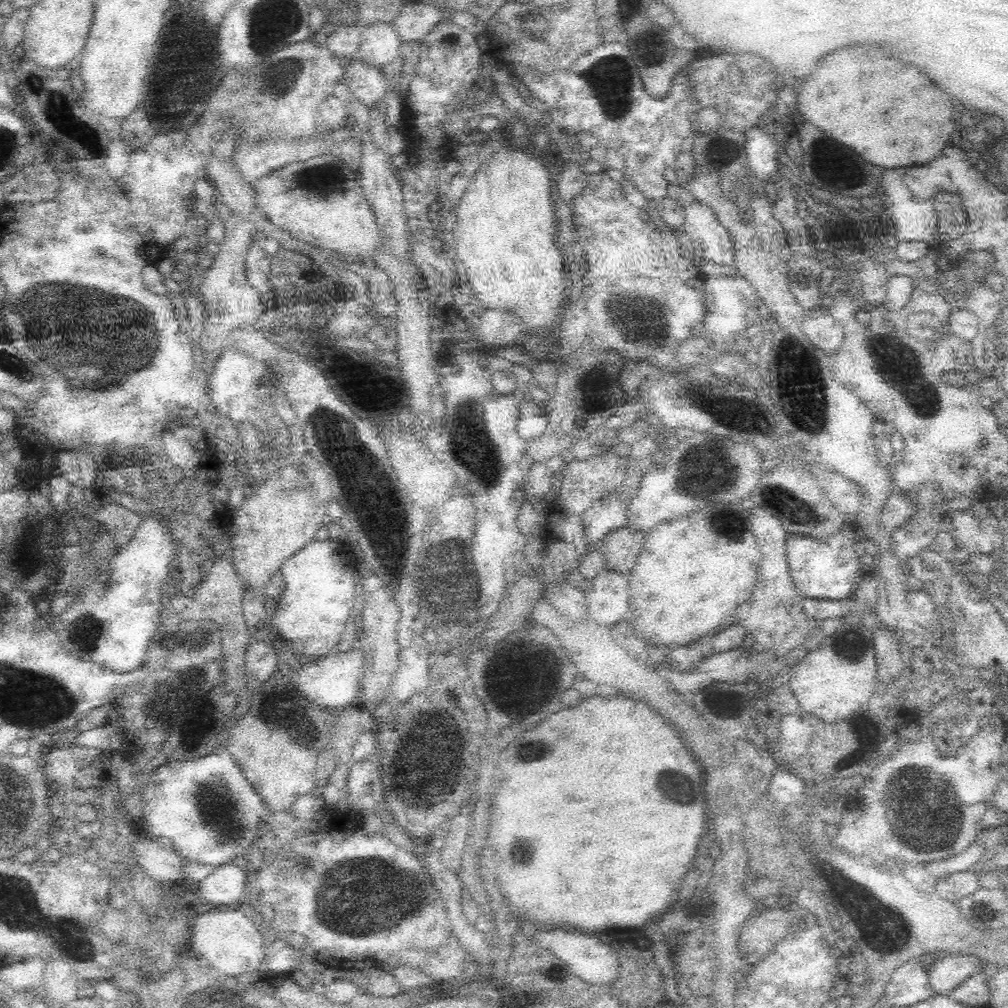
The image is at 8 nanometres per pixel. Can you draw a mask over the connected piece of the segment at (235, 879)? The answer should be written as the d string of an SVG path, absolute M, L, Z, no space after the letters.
M234 864L218 866L210 876L200 882L200 898L208 904L234 904L242 896L244 890L244 872Z

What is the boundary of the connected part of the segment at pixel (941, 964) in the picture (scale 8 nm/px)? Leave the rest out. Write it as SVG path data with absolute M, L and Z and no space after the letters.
M954 956L934 962L928 972L930 986L936 994L950 994L960 982L978 970L978 960L974 956Z

